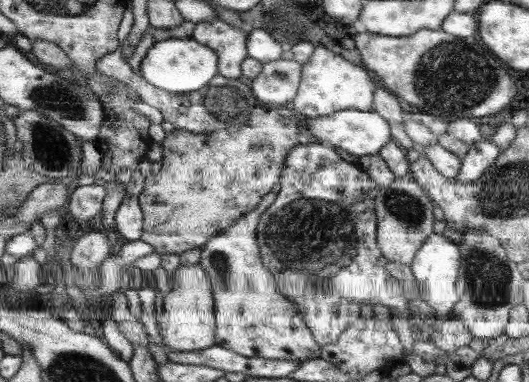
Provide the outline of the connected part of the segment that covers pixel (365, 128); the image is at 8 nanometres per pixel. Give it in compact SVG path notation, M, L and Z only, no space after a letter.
M357 109L342 110L329 116L303 120L304 125L319 142L333 146L337 150L345 150L356 157L379 154L380 150L394 138L388 119L372 110L367 112Z

